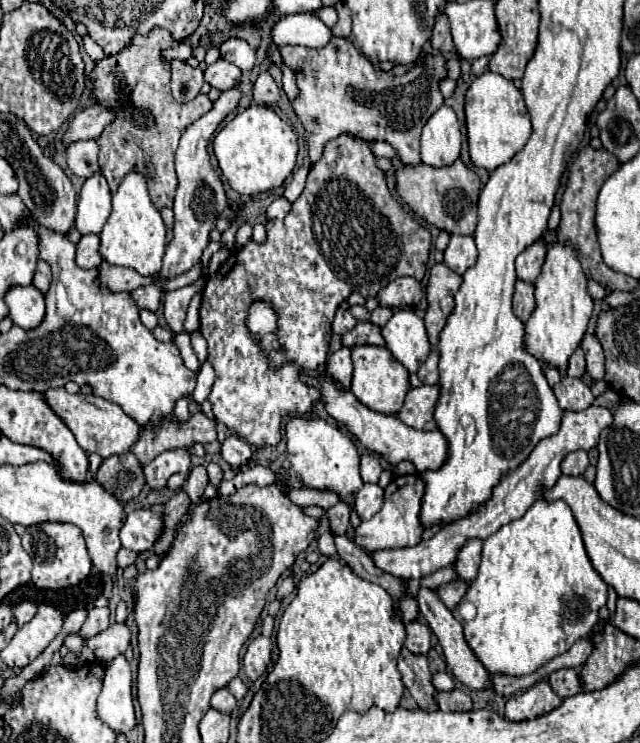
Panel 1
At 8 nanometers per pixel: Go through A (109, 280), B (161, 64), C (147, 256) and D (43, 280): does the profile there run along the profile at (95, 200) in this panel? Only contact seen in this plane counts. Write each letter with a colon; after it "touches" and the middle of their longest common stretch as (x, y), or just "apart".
A: apart
B: touches (106, 181)
C: touches (109, 214)
D: apart

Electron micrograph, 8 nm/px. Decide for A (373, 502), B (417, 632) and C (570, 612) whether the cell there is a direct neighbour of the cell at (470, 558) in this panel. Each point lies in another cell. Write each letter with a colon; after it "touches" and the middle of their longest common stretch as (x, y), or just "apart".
A: apart
B: apart
C: touches (479, 563)

